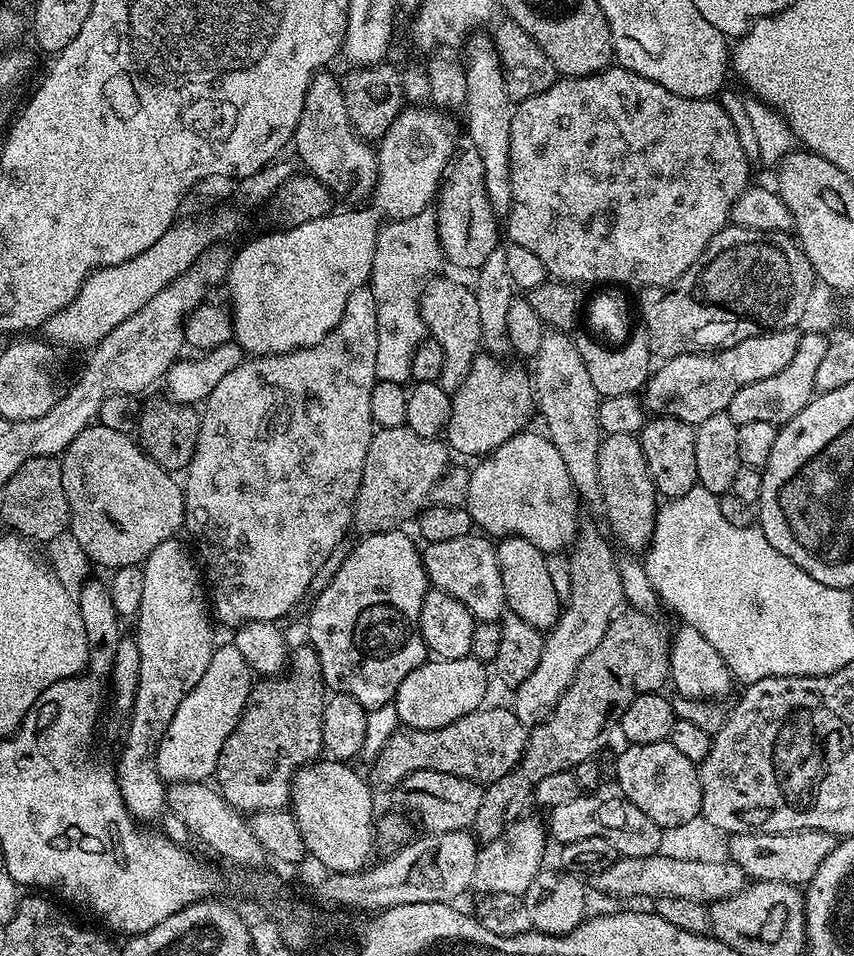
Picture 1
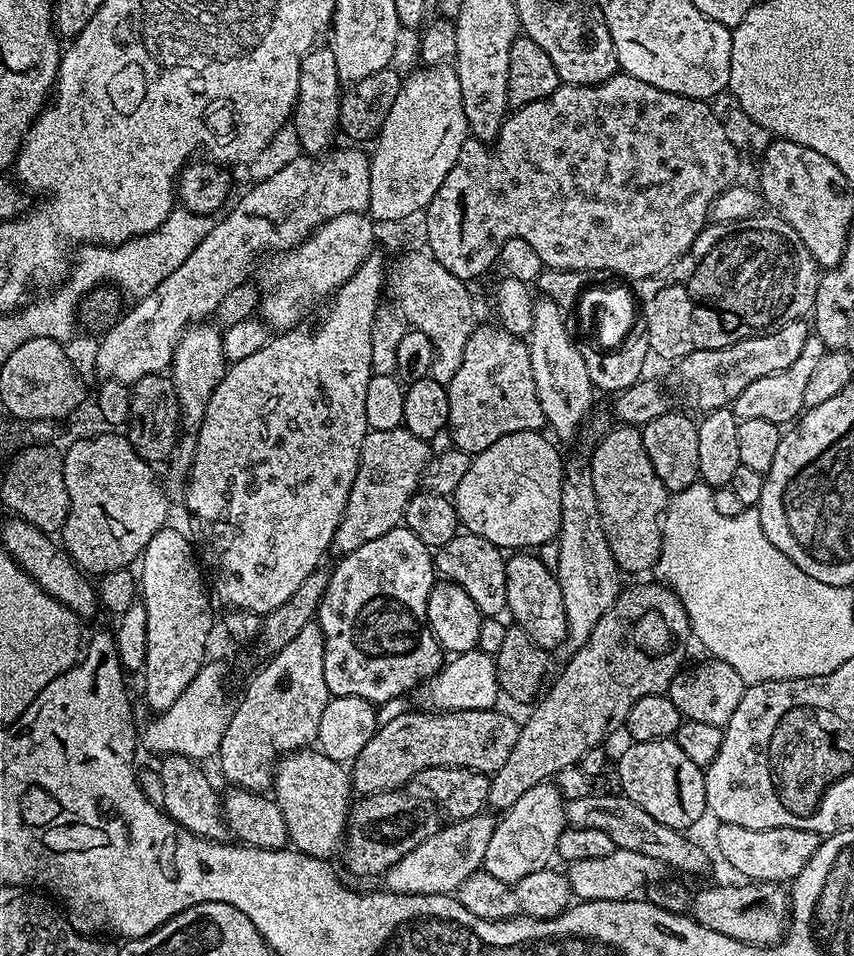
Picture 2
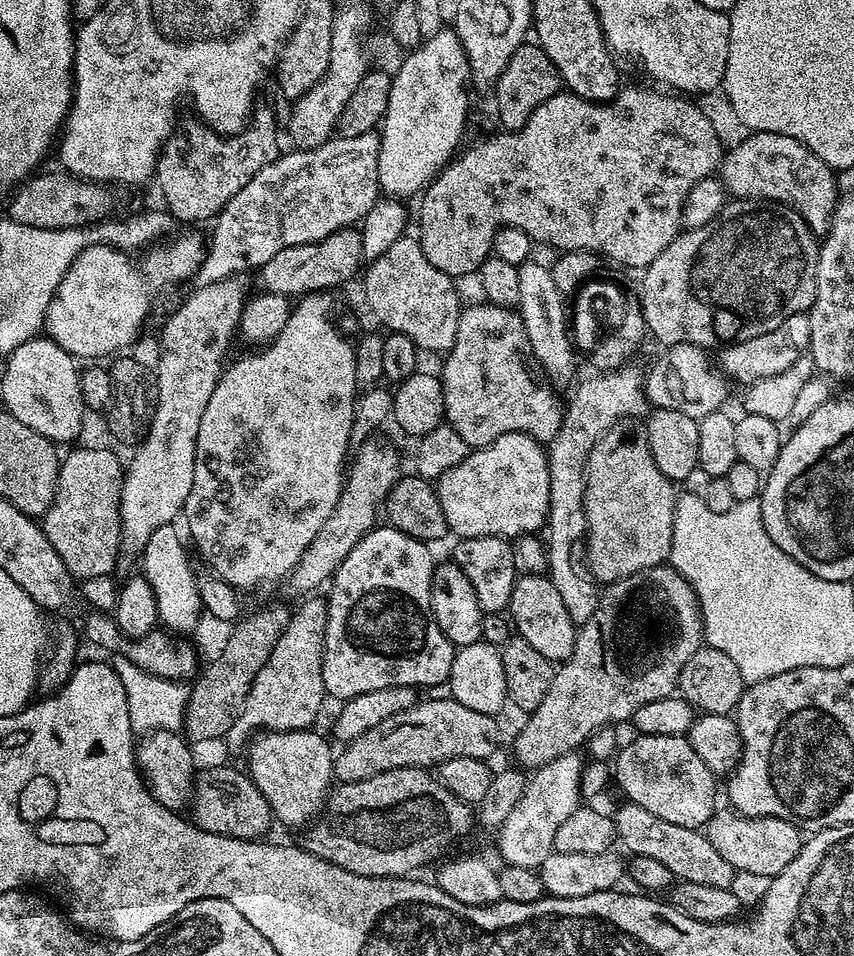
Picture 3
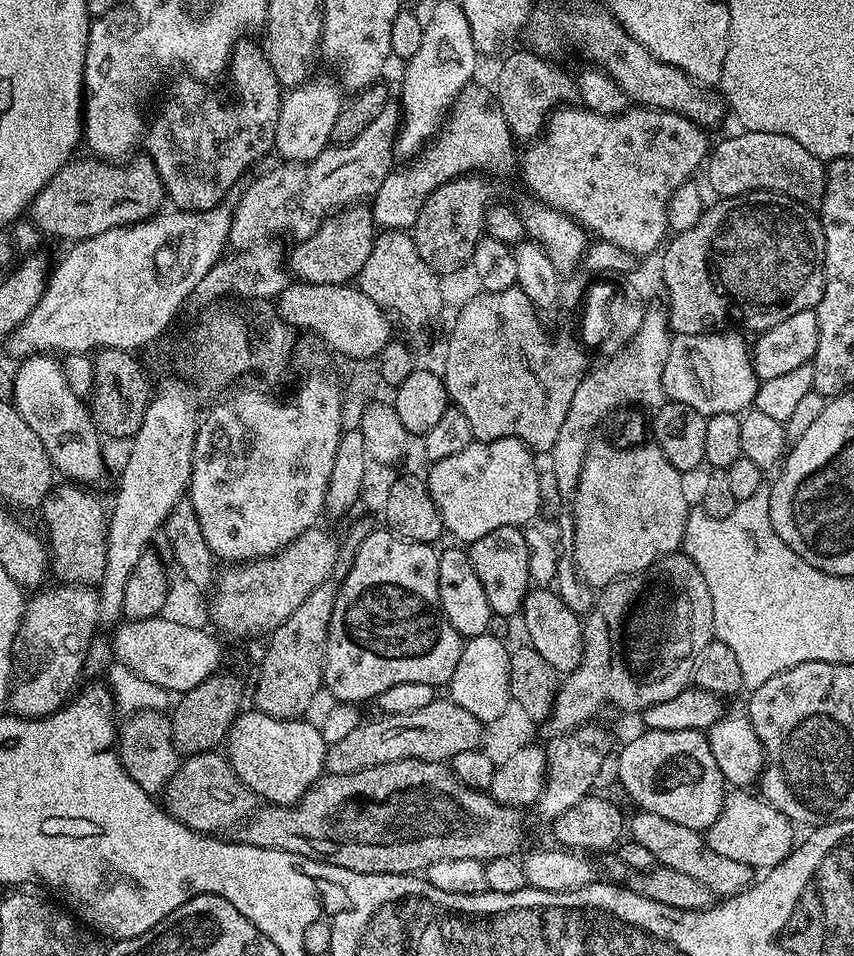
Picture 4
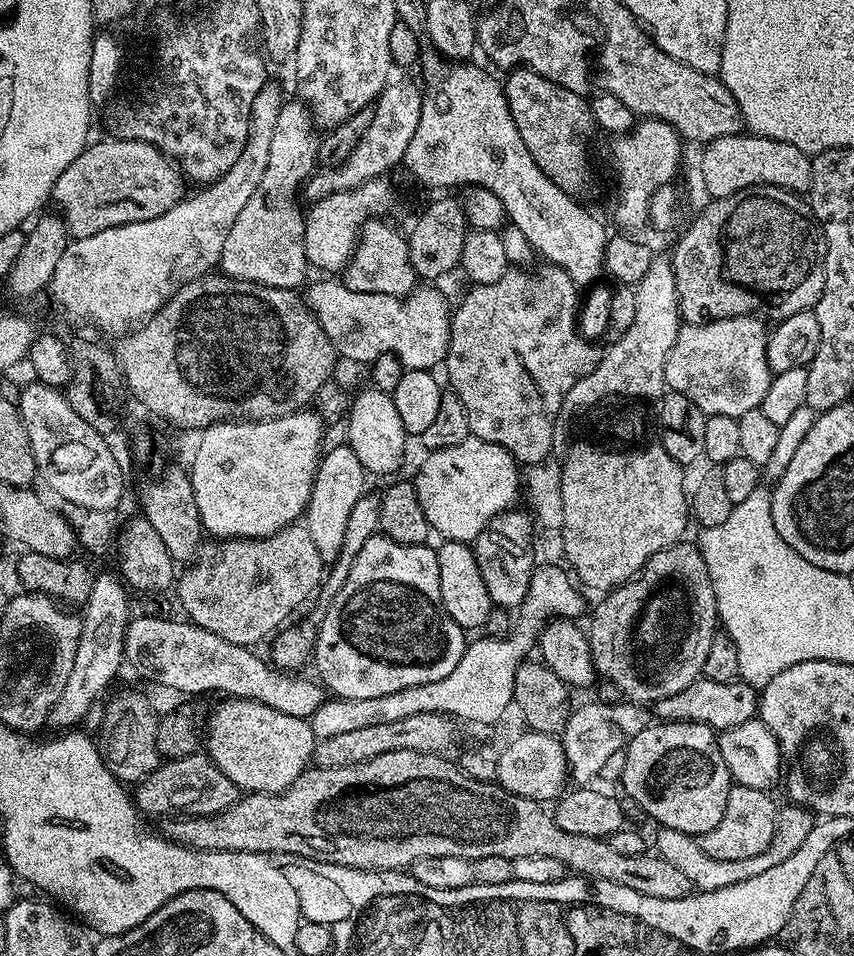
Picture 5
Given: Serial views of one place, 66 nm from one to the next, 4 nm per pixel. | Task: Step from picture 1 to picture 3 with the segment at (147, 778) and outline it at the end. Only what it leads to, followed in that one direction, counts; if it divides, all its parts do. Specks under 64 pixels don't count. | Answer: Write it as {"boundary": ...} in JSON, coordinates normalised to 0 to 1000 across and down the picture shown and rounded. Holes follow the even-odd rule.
{"boundary":[[[203,547],[191,548],[176,561],[166,578],[166,598],[176,609],[185,630],[186,650],[191,654],[193,652],[192,655],[203,662],[222,663],[231,655],[231,649],[238,640],[238,632],[232,621],[228,593],[225,594],[220,575],[205,552]]]}

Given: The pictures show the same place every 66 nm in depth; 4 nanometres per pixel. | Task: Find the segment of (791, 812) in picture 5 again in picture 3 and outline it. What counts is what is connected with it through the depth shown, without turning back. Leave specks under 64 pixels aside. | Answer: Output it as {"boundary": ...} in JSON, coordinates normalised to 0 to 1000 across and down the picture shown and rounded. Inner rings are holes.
{"boundary":[[[731,839],[722,849],[719,849],[721,860],[721,873],[725,882],[737,887],[740,895],[755,895],[767,897],[775,902],[780,910],[787,912],[793,922],[822,923],[822,927],[841,927],[842,929],[857,929],[857,919],[864,916],[861,908],[831,885],[828,873],[823,869],[789,864],[789,860],[780,860],[780,856],[770,856],[770,851],[761,851],[761,847],[752,847],[752,843],[739,839]]]}

